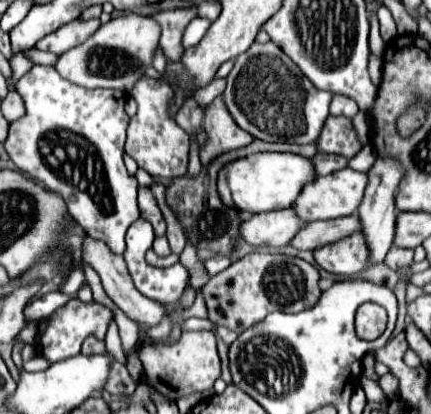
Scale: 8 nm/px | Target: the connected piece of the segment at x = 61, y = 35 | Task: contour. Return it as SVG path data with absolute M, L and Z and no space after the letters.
M74 20L70 24L64 24L56 32L44 36L36 44L36 48L48 50L54 54L64 54L64 50L70 50L72 46L80 46L82 42L86 42L98 28L100 28L100 20L88 20L88 22Z

